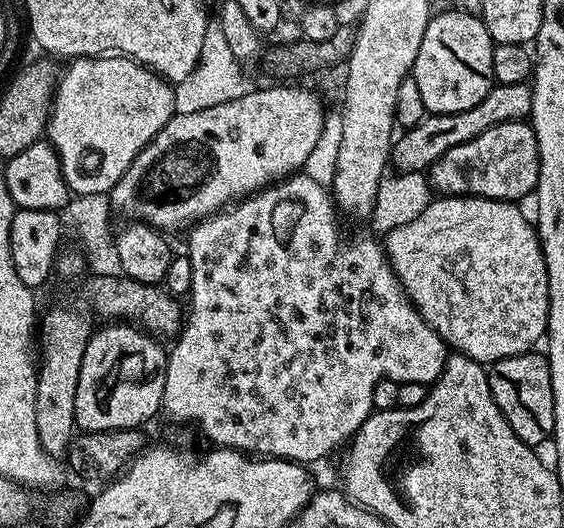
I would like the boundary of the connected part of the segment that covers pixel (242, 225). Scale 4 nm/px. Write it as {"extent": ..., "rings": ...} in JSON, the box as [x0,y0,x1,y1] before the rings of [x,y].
{"extent":[162,172,448,464],"rings":[[[295,172],[264,189],[257,191],[216,214],[203,218],[201,222],[189,227],[190,239],[186,242],[185,257],[190,260],[192,280],[188,295],[188,313],[181,330],[178,331],[166,356],[166,379],[162,397],[163,415],[167,414],[174,422],[191,422],[202,429],[202,434],[215,447],[229,448],[243,452],[253,452],[268,458],[284,458],[288,462],[311,464],[326,458],[338,445],[348,438],[346,426],[357,428],[374,410],[373,388],[380,380],[390,378],[399,384],[404,382],[423,382],[433,384],[442,375],[448,357],[448,347],[440,335],[416,312],[398,282],[390,260],[386,257],[383,243],[377,237],[354,238],[351,242],[342,239],[338,227],[339,211],[331,191],[326,190],[306,172]]]}

